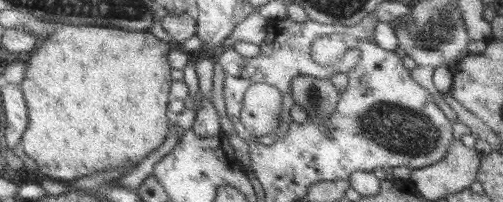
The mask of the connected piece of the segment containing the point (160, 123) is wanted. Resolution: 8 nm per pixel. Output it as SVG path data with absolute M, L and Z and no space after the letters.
M61 24L57 29L53 29L47 37L38 43L27 59L25 66L25 77L18 85L24 98L27 111L27 125L21 137L21 149L29 159L33 159L37 165L37 170L43 178L56 181L68 181L72 183L83 175L93 175L113 169L114 167L137 165L143 157L155 151L165 141L170 124L167 124L165 115L166 106L170 97L170 86L172 83L171 67L167 61L167 53L172 49L170 44L147 31L122 30L114 27L101 27L92 25L65 25Z

